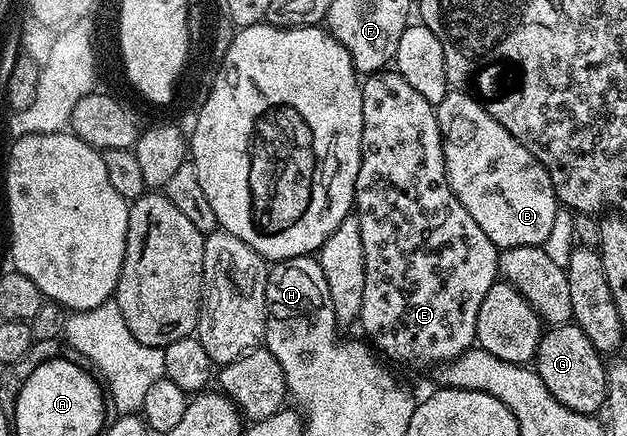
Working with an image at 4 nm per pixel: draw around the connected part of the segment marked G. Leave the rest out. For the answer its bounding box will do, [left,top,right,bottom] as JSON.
[535,323,606,415]

